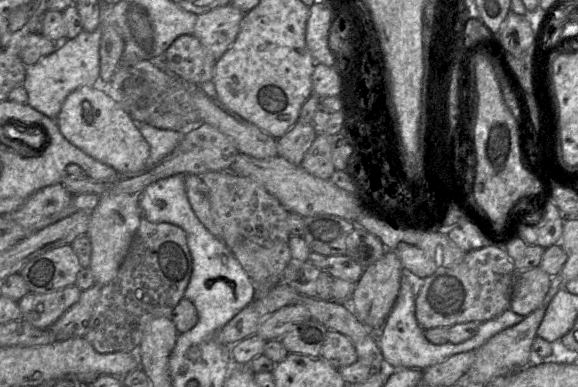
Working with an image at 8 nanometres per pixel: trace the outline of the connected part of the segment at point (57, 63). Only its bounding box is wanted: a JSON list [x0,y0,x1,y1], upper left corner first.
[23,28,102,120]

